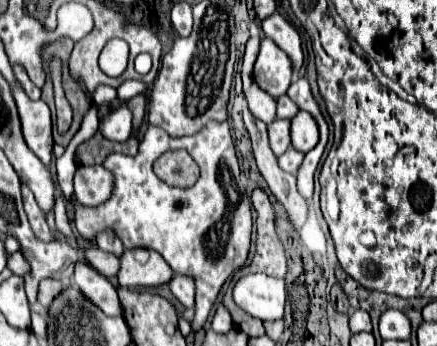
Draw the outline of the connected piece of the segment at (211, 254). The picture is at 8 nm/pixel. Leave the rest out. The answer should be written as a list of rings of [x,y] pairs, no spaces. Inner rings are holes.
[[[209,122],[201,132],[185,138],[171,138],[163,128],[149,126],[137,156],[111,154],[103,166],[115,174],[113,196],[97,208],[83,208],[73,200],[79,234],[93,240],[103,228],[113,228],[125,248],[157,250],[175,272],[193,276],[197,288],[193,328],[199,330],[221,286],[245,264],[251,246],[251,202],[243,190],[229,122]],[[167,150],[187,150],[197,160],[201,176],[191,190],[165,190],[155,176],[153,162]]]

